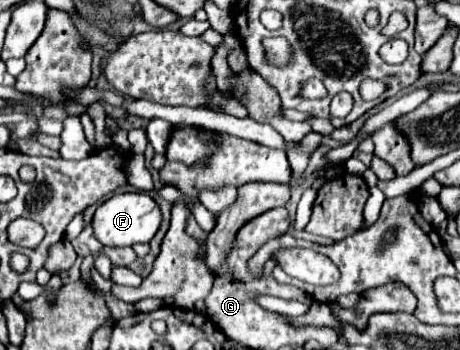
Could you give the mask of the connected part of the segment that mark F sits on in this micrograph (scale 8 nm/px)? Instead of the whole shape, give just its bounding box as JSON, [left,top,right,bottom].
[93,193,163,247]

